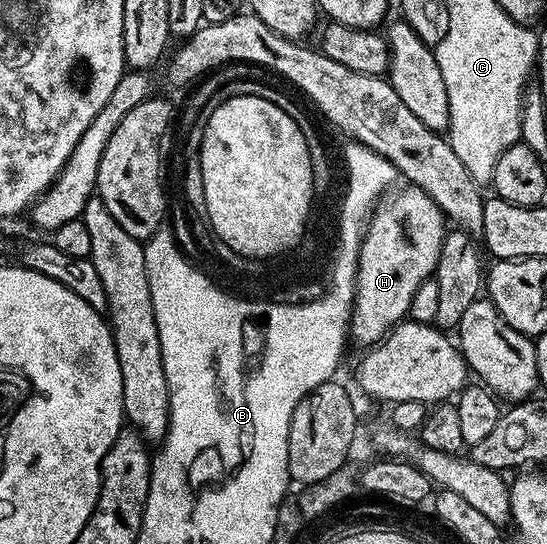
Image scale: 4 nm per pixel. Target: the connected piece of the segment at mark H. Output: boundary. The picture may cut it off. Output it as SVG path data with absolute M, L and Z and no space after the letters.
M415 186L398 187L391 187L375 204L366 230L362 233L362 245L358 251L358 277L354 283L354 309L350 315L349 330L349 335L353 339L355 336L362 346L377 344L394 325L407 319L412 294L416 294L420 282L433 277L434 268L440 258L440 246L448 231L444 223L444 213L426 191Z

